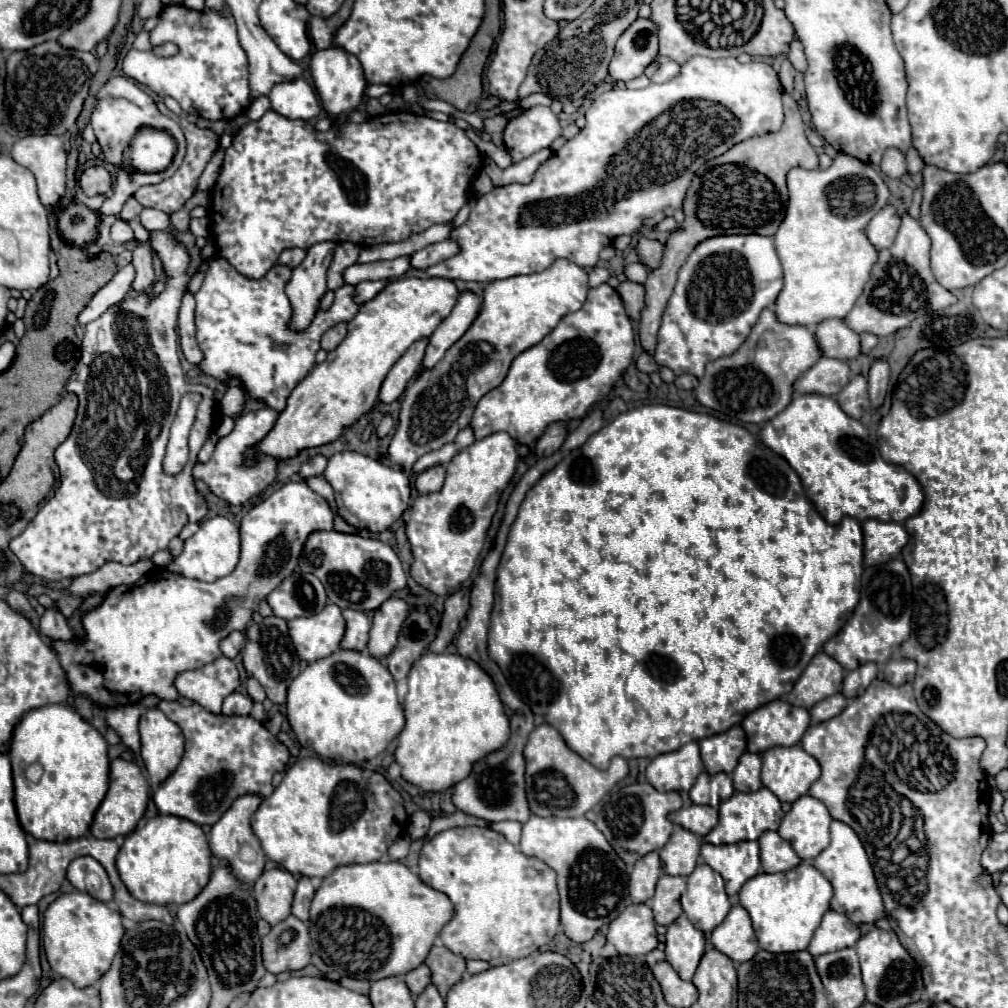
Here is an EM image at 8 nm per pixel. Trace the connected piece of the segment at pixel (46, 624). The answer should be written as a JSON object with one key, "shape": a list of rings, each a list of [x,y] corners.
{"shape":[[[49,608],[43,616],[41,616],[41,624],[39,624],[39,632],[49,638],[49,640],[73,640],[75,634],[71,632],[71,628],[67,626],[65,616],[55,610]]]}

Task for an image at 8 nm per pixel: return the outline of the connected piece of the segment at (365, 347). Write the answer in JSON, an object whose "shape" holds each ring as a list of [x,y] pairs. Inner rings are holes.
{"shape":[[[401,278],[393,280],[373,300],[361,304],[357,316],[347,326],[347,338],[327,354],[323,364],[317,364],[291,392],[287,408],[279,414],[275,428],[263,442],[249,450],[247,464],[253,464],[261,454],[279,460],[295,456],[303,448],[315,448],[333,442],[361,414],[369,412],[385,380],[389,368],[405,354],[405,350],[427,336],[453,310],[459,290],[447,278]]]}

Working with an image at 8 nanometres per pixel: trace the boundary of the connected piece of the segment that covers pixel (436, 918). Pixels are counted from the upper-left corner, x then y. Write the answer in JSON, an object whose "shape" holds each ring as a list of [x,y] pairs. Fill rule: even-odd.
{"shape":[[[367,862],[339,866],[323,878],[321,888],[315,892],[315,898],[311,902],[309,928],[313,952],[321,956],[321,960],[329,968],[337,970],[341,976],[369,982],[389,976],[403,976],[415,966],[423,964],[437,934],[451,920],[451,916],[451,900],[443,892],[427,886],[401,862]]]}

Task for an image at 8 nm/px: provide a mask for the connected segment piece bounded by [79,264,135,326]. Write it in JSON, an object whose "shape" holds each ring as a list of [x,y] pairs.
{"shape":[[[127,264],[125,268],[117,270],[117,274],[91,298],[91,302],[79,314],[79,322],[85,326],[87,322],[99,318],[107,308],[119,304],[127,296],[127,292],[131,290],[133,278],[135,278],[133,264]]]}

